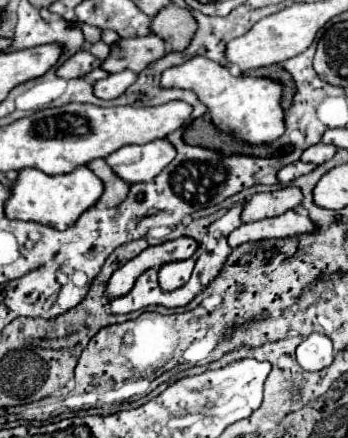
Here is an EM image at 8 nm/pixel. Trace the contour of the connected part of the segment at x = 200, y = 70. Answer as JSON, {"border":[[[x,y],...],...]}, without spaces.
{"border":[[[192,57],[182,65],[166,69],[162,73],[160,85],[192,89],[200,97],[200,101],[208,107],[212,123],[216,127],[222,127],[230,133],[238,129],[240,131],[238,137],[252,145],[274,143],[284,135],[284,109],[282,109],[284,85],[280,81],[268,77],[248,77],[248,75],[234,77],[228,71],[228,67],[220,63],[212,63],[212,59]]]}

